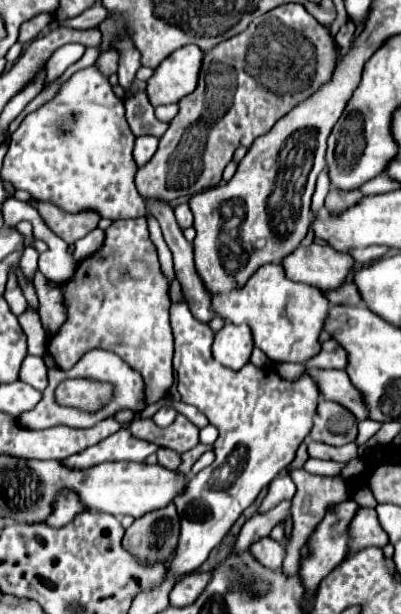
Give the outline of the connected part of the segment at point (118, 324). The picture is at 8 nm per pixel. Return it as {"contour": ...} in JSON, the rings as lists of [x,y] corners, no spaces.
{"contour":[[[146,218],[114,222],[106,230],[102,248],[78,264],[74,278],[66,284],[52,286],[60,286],[68,298],[68,320],[46,346],[62,370],[70,370],[90,346],[104,346],[118,354],[132,370],[140,372],[144,378],[146,406],[166,398],[174,384],[174,346],[168,322],[170,296]]]}

